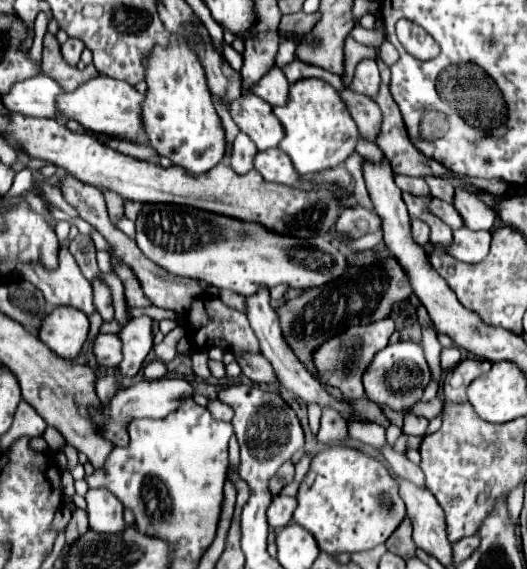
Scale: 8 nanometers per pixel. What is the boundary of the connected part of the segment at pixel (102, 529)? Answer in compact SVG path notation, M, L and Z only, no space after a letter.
M107 489L87 491L87 513L89 529L101 535L119 535L127 529L123 519L123 505L115 503L115 495Z

